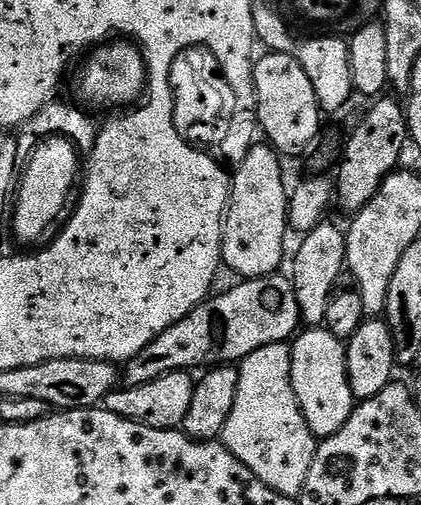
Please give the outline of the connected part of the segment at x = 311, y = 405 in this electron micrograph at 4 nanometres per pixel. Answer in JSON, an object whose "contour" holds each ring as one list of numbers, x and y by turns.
{"contour":[[320,326,302,331,292,341,291,347,292,386,295,398,303,410,303,418,307,418,307,426,318,438,335,434,344,426,347,418,351,418,355,407,345,361,346,345,335,338,335,334,331,334,328,328]]}

